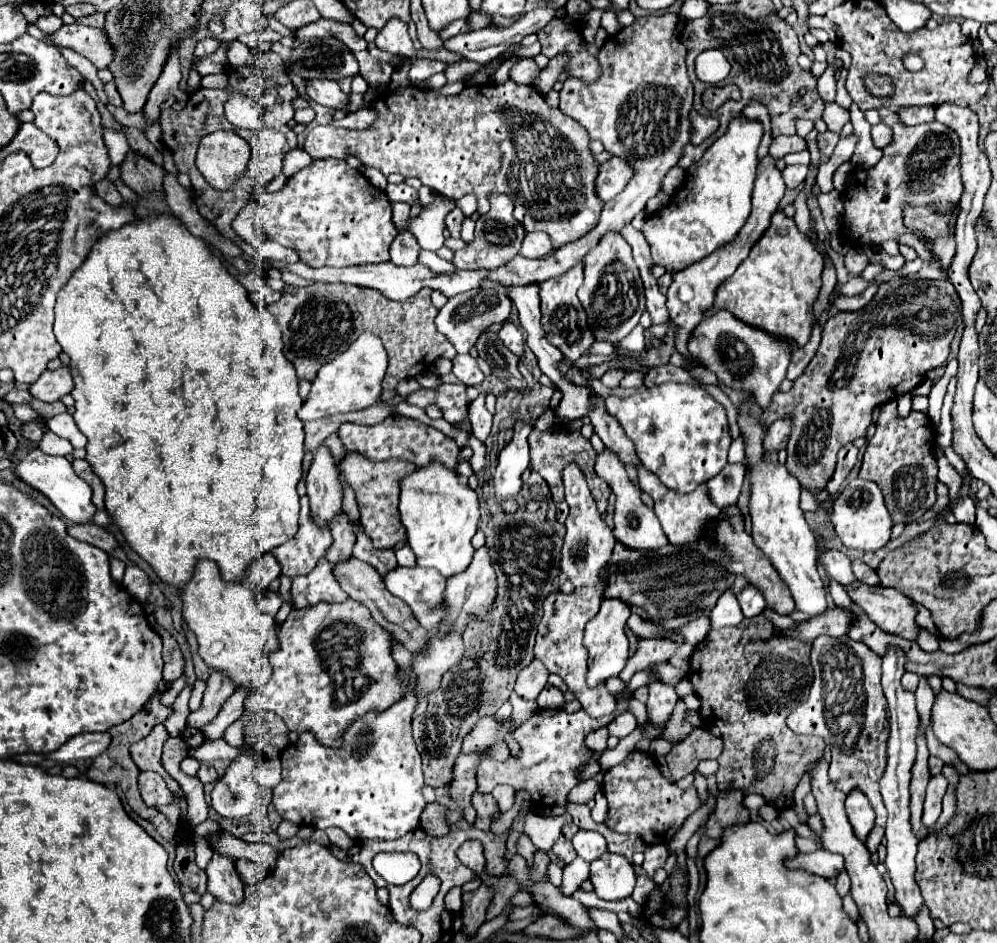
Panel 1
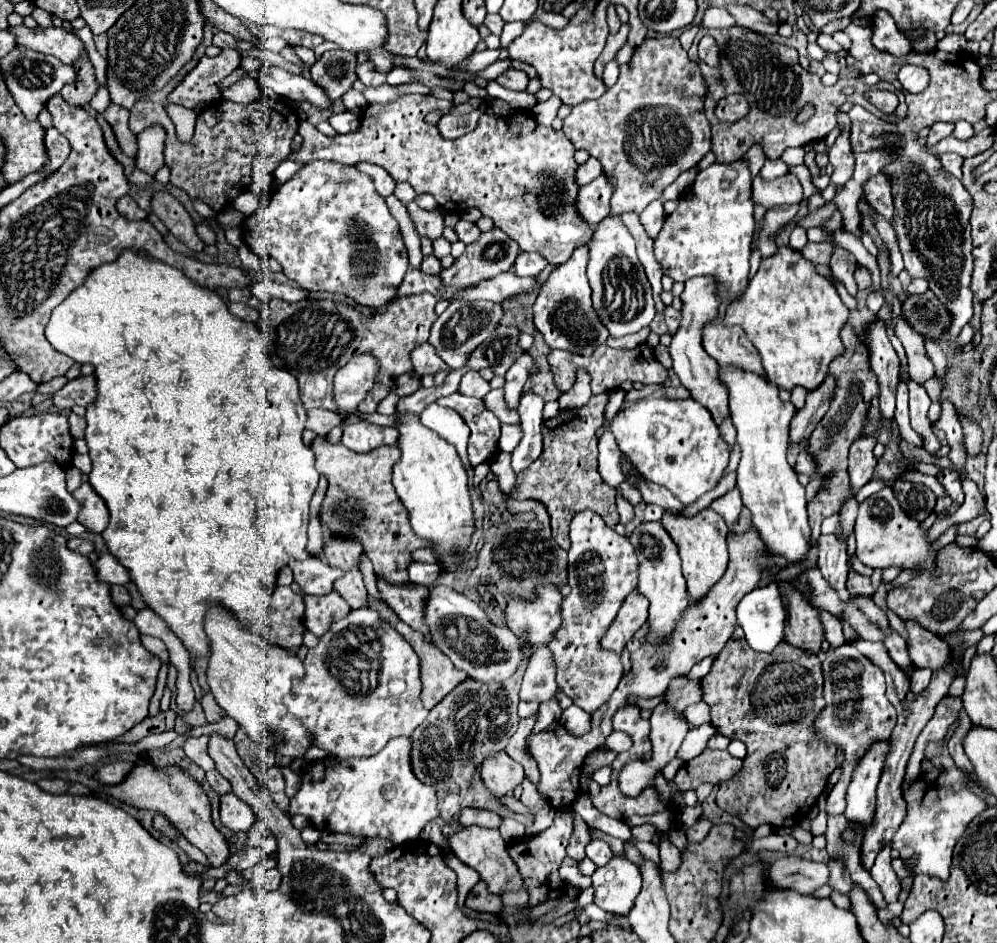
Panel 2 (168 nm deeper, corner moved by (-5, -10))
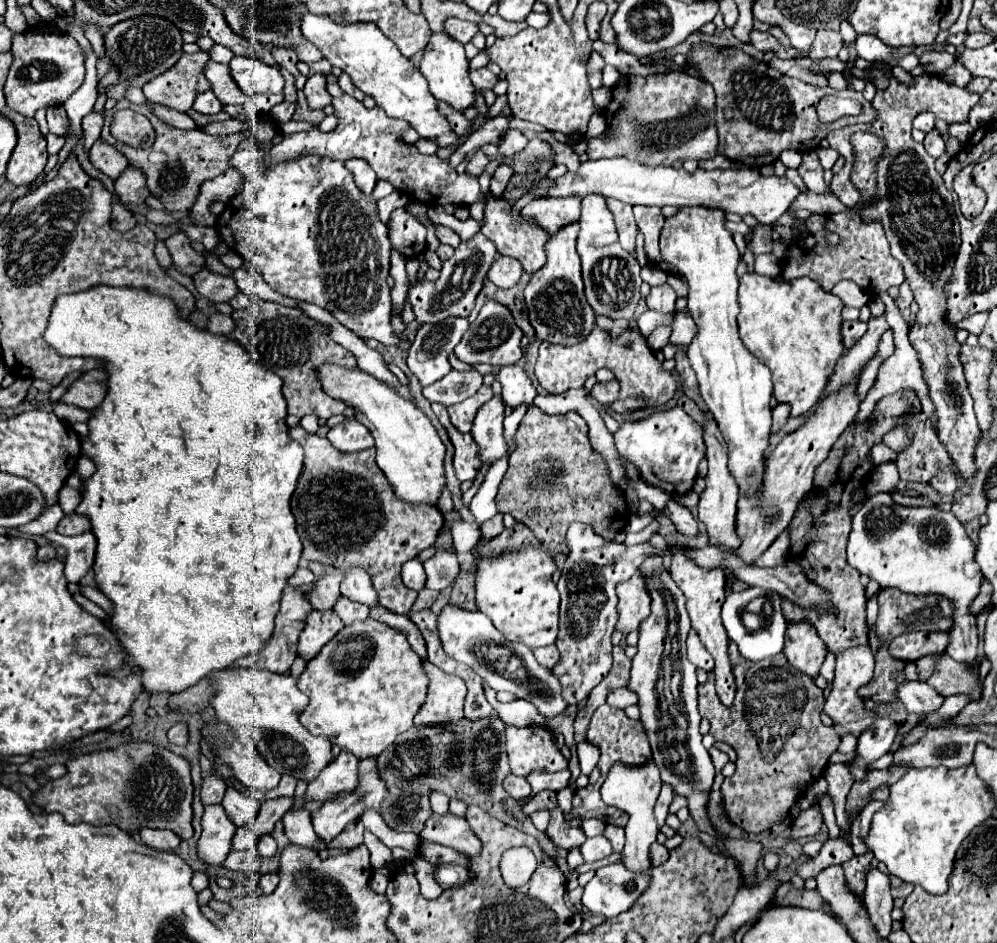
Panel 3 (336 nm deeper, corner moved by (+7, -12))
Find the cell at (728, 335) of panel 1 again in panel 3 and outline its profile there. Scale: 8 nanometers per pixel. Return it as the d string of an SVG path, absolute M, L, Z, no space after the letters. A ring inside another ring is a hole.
M688 310L676 312L676 320L672 324L670 342L676 344L676 346L688 348L688 342L692 342L694 336L696 336L696 324L694 324L692 316L688 316Z

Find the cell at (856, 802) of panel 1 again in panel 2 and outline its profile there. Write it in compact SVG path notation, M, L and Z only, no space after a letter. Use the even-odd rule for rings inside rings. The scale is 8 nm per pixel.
M888 740L874 742L866 750L866 754L858 760L852 772L852 780L848 784L846 792L848 804L844 816L860 822L864 828L868 826L868 822L872 822L872 814L876 810L876 786L880 782L888 750L890 750Z

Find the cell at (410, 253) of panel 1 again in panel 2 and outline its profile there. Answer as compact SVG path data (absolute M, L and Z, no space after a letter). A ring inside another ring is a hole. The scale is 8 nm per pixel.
M426 256L422 262L422 272L424 274L440 274L442 272L442 264L436 256Z

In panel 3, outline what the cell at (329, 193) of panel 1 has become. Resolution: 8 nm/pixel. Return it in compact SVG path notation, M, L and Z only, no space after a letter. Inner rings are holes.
M262 148L236 150L230 158L230 166L240 170L246 182L240 194L226 204L216 220L216 230L222 240L244 260L252 262L254 270L272 290L326 308L340 324L356 332L360 338L374 338L386 346L408 350L410 342L396 338L390 326L392 304L390 286L386 284L390 270L390 240L388 228L378 218L376 202L356 188L352 172L348 172L342 162L320 156L300 156L298 160L272 164L262 172L260 160L266 156L264 152L266 150Z

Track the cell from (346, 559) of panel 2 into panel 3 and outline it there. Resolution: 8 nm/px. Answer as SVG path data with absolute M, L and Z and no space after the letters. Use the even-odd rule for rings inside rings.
M344 568L342 574L344 574L344 580L340 582L340 592L346 598L362 602L366 606L378 604L378 596L372 588L372 580L368 572L364 572L362 568Z

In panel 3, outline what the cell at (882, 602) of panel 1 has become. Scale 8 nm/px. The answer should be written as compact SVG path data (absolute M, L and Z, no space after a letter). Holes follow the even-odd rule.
M946 652L940 656L934 656L936 660L936 670L928 678L928 684L936 688L942 696L950 694L970 694L972 700L980 698L980 688L978 688L978 672L970 672L966 664L958 664L952 660Z

